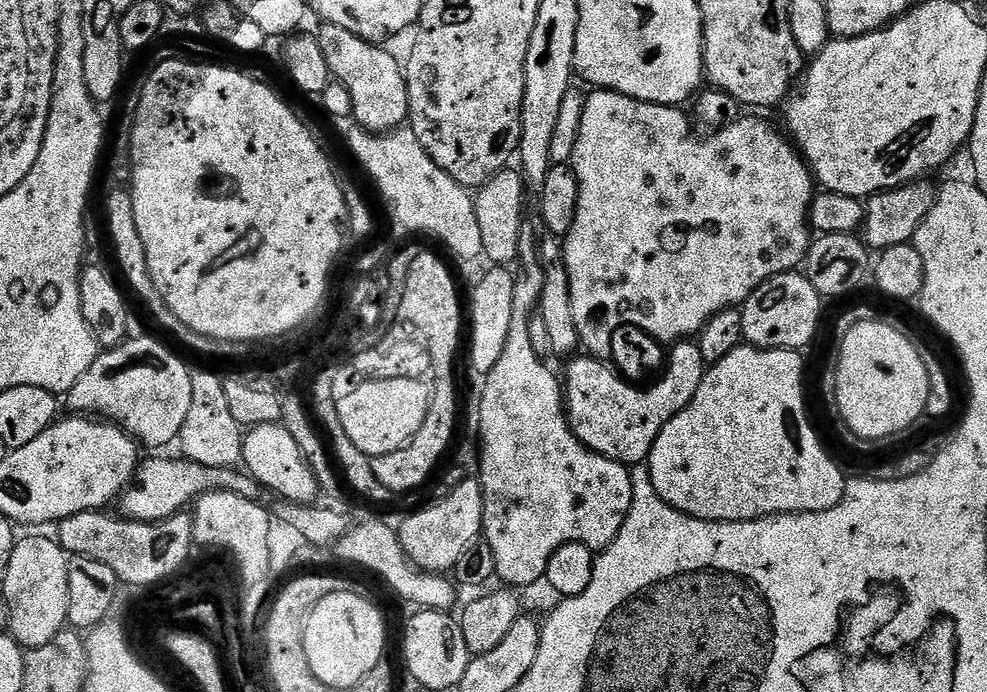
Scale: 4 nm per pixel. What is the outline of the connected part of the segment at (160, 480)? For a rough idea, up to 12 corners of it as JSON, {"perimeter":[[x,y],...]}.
{"perimeter":[[152,454],[119,497],[130,520],[165,520],[206,492],[259,503],[247,471]]}

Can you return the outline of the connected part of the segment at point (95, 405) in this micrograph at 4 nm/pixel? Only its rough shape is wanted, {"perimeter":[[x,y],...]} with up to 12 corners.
{"perimeter":[[154,337],[101,351],[73,413],[164,450],[194,372]]}

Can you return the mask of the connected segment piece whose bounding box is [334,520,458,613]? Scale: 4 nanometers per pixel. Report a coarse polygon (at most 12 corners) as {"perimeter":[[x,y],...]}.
{"perimeter":[[395,527],[349,528],[334,551],[408,604],[451,613],[457,585],[405,554]]}

